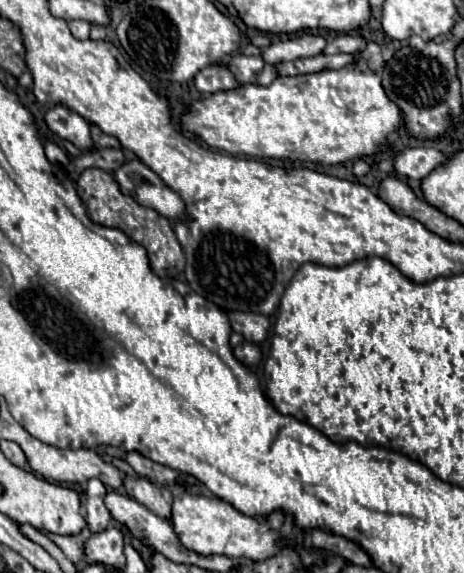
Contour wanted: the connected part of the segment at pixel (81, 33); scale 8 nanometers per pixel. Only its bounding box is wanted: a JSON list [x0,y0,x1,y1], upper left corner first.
[70,21,90,39]

